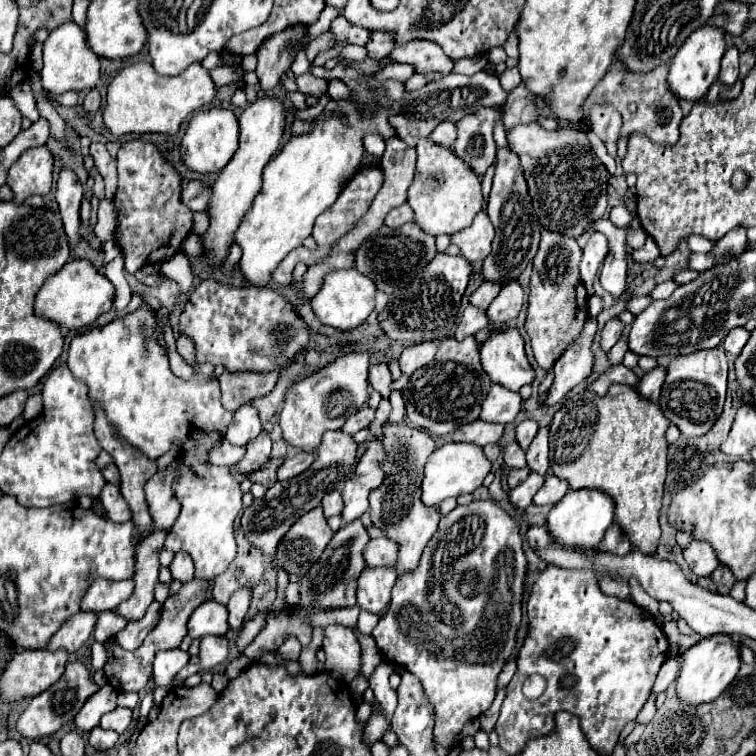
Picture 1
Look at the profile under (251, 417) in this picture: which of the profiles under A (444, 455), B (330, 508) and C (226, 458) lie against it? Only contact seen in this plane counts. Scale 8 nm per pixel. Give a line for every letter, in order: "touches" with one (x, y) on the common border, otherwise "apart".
A: apart
B: apart
C: touches (234, 444)

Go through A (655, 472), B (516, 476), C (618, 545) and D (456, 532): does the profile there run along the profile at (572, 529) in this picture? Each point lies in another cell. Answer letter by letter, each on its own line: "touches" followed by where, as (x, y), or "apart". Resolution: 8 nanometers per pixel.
A: touches (602, 492)
B: apart
C: touches (604, 535)
D: apart

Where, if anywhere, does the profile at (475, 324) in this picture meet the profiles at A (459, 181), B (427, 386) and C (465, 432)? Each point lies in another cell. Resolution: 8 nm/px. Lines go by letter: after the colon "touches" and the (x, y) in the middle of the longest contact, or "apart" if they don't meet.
A: apart
B: touches (461, 340)
C: apart

